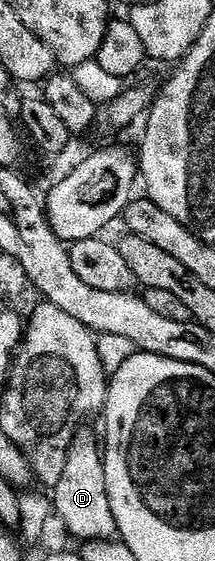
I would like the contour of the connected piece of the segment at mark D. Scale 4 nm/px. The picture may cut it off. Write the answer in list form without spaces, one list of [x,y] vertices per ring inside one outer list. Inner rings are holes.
[[[80,429],[74,435],[68,449],[68,461],[64,461],[64,477],[52,489],[52,507],[62,518],[62,523],[78,538],[78,541],[92,539],[113,540],[118,535],[116,517],[112,517],[112,505],[108,501],[106,460],[104,447],[92,432]]]

